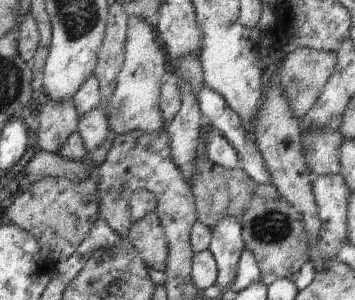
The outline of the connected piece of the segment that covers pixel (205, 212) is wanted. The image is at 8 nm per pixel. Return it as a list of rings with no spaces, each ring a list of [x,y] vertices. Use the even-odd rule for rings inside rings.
[[[204,121],[201,131],[199,131],[195,175],[191,177],[190,186],[194,196],[197,220],[206,227],[213,229],[225,217],[234,217],[237,222],[240,222],[245,209],[250,205],[251,197],[253,197],[253,189],[255,189],[257,184],[241,168],[225,169],[216,165],[207,157],[205,145],[207,145],[209,130],[209,123]]]

